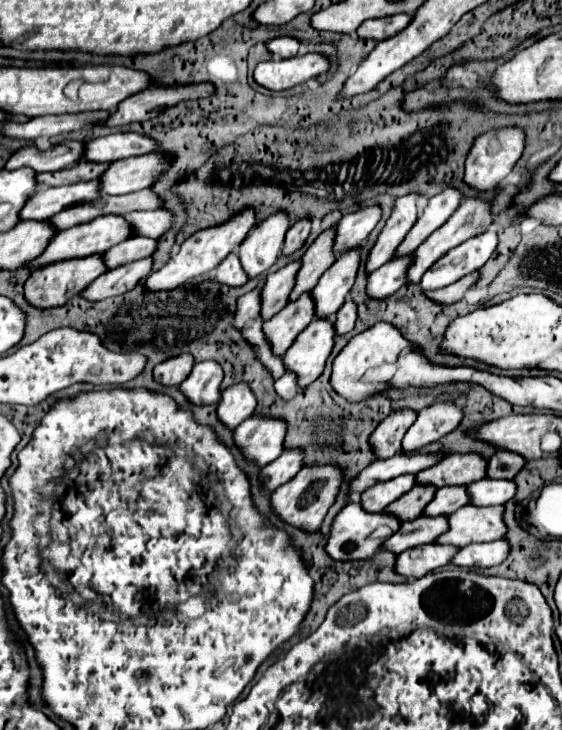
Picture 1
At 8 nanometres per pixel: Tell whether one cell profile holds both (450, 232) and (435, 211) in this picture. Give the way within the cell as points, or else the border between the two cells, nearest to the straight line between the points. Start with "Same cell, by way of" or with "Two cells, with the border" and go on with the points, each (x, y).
Two cells, with the border (412, 255), (416, 248), (423, 244), (424, 240), (432, 232), (446, 224), (463, 199)

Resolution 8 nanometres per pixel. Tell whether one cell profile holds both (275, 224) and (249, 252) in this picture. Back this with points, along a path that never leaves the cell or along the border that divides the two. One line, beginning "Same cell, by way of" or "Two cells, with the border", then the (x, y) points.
Same cell, by way of (262, 238)

